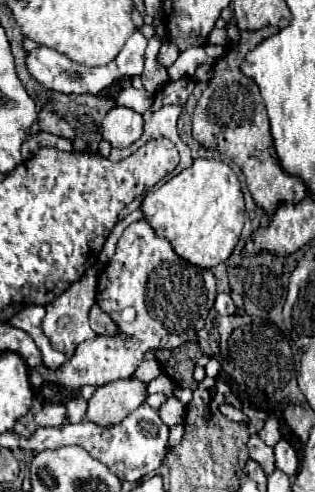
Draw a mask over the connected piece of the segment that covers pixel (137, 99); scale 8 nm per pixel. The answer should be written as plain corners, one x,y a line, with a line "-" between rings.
133,86
125,88
119,92
117,96
117,104
119,106
127,106
139,114
143,114
145,110
151,108
151,102
153,102
153,94
147,92
147,90
135,90

